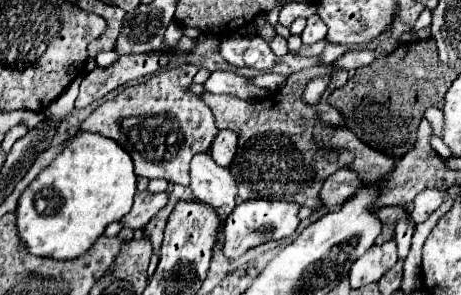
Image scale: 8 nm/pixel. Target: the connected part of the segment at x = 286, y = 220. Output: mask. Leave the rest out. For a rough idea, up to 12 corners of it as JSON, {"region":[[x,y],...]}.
{"region":[[239,204],[223,228],[229,258],[291,236],[299,204]]}

